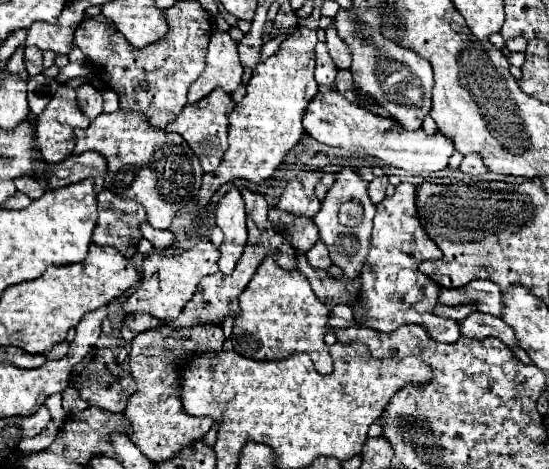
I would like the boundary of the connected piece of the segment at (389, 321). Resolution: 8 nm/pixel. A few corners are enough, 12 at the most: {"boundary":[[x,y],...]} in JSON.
{"boundary":[[402,182],[376,206],[354,304],[358,324],[426,326],[450,344],[460,326],[432,314],[442,288],[420,274],[440,248]]}

